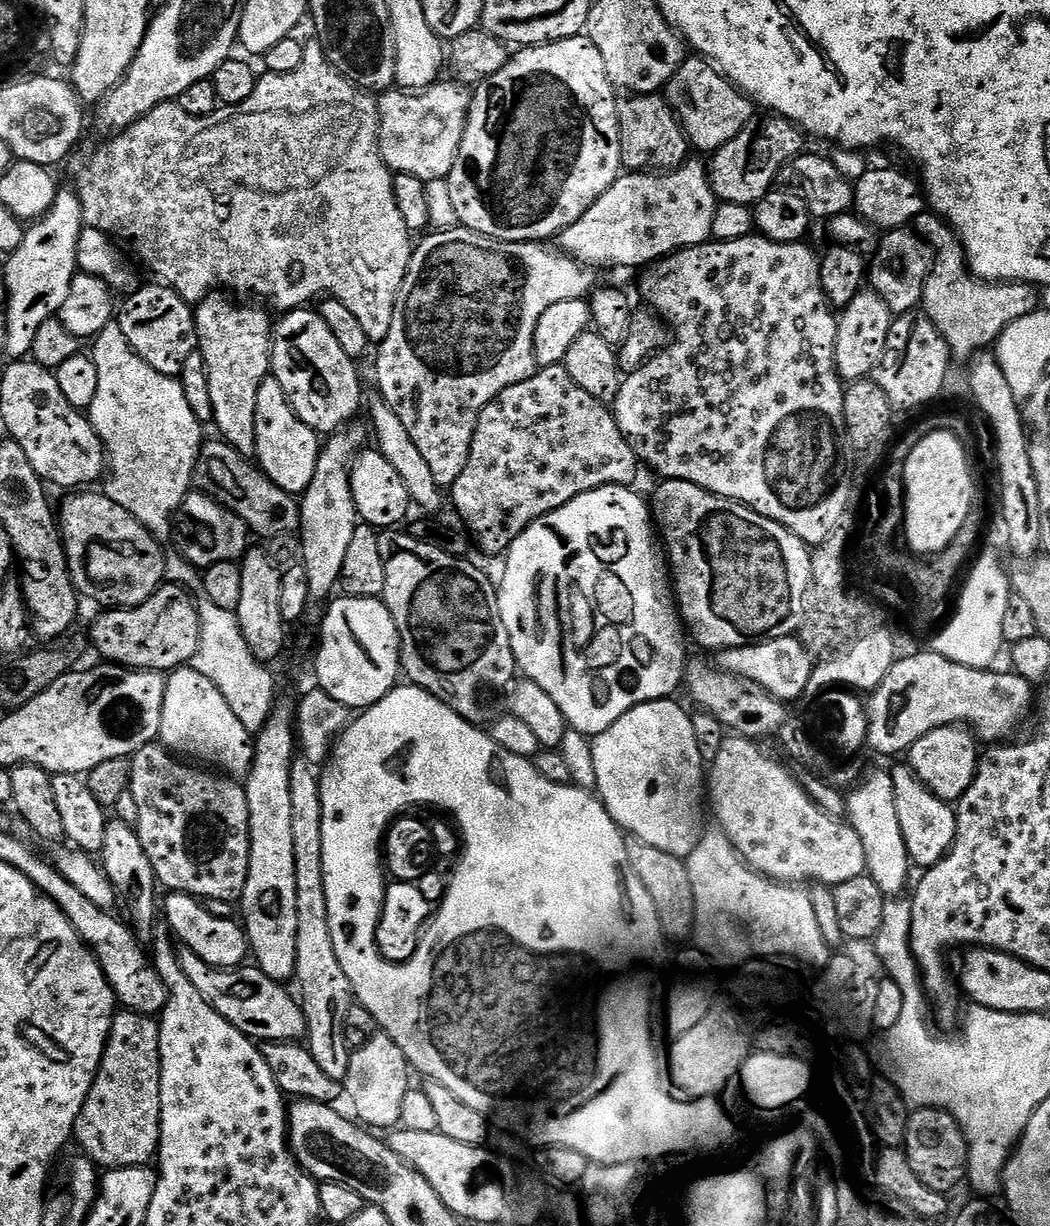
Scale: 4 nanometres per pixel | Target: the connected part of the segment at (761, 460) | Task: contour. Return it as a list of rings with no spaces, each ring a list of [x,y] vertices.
[[[751,234],[736,240],[717,240],[693,248],[684,248],[681,252],[671,252],[664,259],[647,265],[639,273],[640,296],[645,300],[641,301],[655,312],[669,329],[674,330],[674,335],[662,351],[651,356],[641,368],[627,373],[621,379],[614,415],[618,422],[618,430],[622,430],[622,438],[626,438],[630,450],[634,450],[637,461],[641,465],[649,464],[660,478],[690,482],[712,496],[737,500],[750,510],[778,522],[805,544],[815,546],[822,543],[837,517],[845,509],[847,499],[854,489],[854,476],[850,471],[849,461],[844,461],[845,385],[836,372],[834,362],[837,317],[822,290],[820,256],[812,253],[806,245],[804,242],[779,244],[762,235]]]

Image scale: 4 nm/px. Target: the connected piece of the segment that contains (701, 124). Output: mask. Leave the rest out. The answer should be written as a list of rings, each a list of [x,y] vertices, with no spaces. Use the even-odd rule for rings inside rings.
[[[692,54],[684,59],[682,66],[670,78],[666,89],[666,99],[676,119],[688,138],[689,145],[705,154],[717,152],[734,134],[752,121],[753,101],[749,100],[711,60]]]

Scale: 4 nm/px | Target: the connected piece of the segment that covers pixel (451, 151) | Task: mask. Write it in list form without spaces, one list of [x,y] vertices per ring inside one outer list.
[[[451,78],[441,79],[435,84],[431,84],[429,88],[419,90],[389,90],[381,92],[378,96],[380,106],[380,153],[386,162],[386,166],[392,173],[401,172],[402,174],[414,174],[414,178],[422,178],[425,182],[444,182],[447,181],[450,170],[454,166],[454,158],[458,158],[458,146],[462,142],[462,134],[466,126],[466,118],[470,110],[470,102],[472,101],[472,88],[467,84],[460,84]]]

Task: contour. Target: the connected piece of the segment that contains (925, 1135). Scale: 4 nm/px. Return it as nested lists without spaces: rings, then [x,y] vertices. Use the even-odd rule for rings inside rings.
[[[919,1108],[909,1115],[904,1153],[907,1161],[910,1161],[913,1173],[927,1190],[934,1193],[949,1195],[960,1182],[963,1183],[967,1175],[968,1140],[957,1120],[942,1108]],[[916,1140],[926,1149],[923,1154],[916,1154]]]

